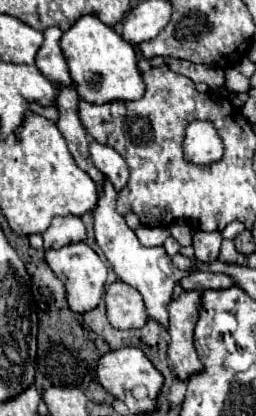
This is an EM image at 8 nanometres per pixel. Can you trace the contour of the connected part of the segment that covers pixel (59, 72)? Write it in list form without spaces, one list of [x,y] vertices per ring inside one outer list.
[[[46,28],[42,34],[44,34],[44,44],[40,46],[40,52],[36,54],[36,66],[40,68],[40,72],[44,72],[44,76],[48,76],[48,80],[70,86],[72,84],[70,72],[62,56],[62,50],[58,46],[62,38],[62,30]]]

